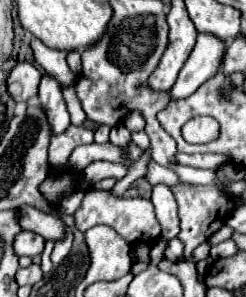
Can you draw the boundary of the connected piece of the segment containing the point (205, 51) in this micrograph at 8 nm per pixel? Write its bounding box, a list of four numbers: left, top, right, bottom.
[172,34,226,100]

